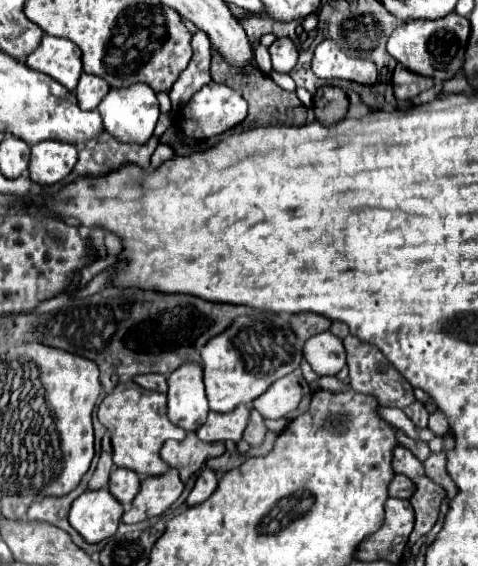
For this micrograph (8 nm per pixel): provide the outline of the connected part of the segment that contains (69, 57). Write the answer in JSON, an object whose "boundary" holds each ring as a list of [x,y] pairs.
{"boundary":[[[44,34],[40,46],[30,52],[30,56],[26,56],[26,64],[32,70],[52,76],[70,92],[76,88],[78,78],[82,74],[78,46],[66,38],[56,38],[48,34]]]}

